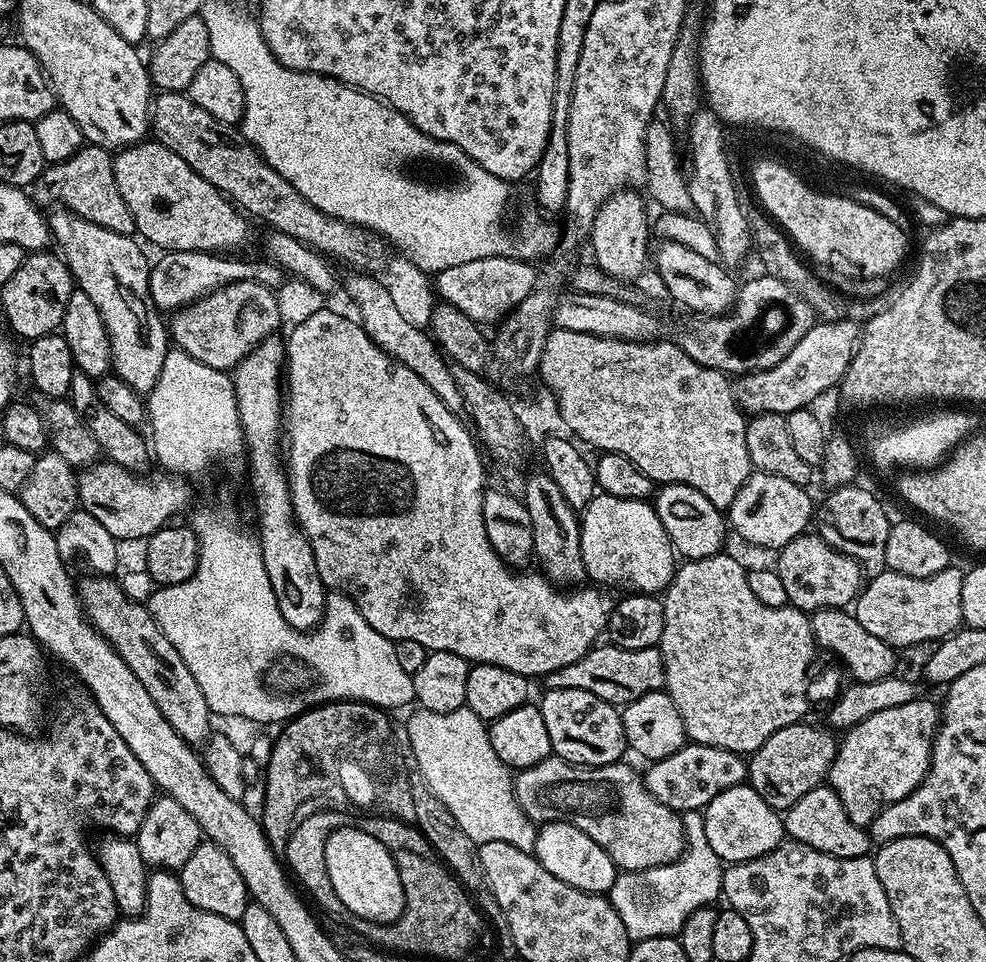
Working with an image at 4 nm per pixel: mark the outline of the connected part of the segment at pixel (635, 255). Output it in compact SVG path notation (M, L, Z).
M636 190L617 193L607 199L597 213L592 226L590 245L594 250L595 265L608 275L622 281L634 282L650 260L650 236L652 228L646 212L647 201Z

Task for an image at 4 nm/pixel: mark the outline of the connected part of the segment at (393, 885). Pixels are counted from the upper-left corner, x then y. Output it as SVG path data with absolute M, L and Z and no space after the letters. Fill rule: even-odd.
M358 826L333 827L326 838L324 861L326 862L326 874L330 874L330 886L334 886L334 894L338 894L338 898L342 902L342 906L346 906L346 910L375 924L393 924L402 914L404 891L396 858L393 852L386 846L382 846L382 842L378 842L378 838L366 834Z

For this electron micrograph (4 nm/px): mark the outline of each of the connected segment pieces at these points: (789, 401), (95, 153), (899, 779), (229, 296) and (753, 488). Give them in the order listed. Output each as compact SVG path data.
M842 318L838 322L830 322L829 324L813 323L812 328L806 330L806 334L798 342L798 346L794 350L790 350L790 354L786 354L786 358L782 358L782 362L778 362L775 370L767 368L761 372L747 372L746 375L735 381L735 395L740 408L744 409L745 406L750 406L750 414L755 414L762 412L762 406L770 406L770 412L772 412L772 406L774 406L774 412L787 414L799 408L815 405L815 400L823 392L828 392L831 388L833 391L843 380L852 364L852 356L856 353L861 331L861 325L859 323L856 325L854 321L848 320L848 318Z
M85 143L70 158L47 165L43 174L31 185L31 195L37 205L68 208L90 222L101 224L103 228L112 228L118 234L132 236L136 232L136 223L126 202L122 202L122 194L118 194L112 161L109 149Z
M917 698L906 702L906 706L893 706L891 710L882 710L879 714L870 714L866 722L858 722L843 733L844 741L835 749L832 767L827 769L827 783L838 794L846 814L858 827L867 829L873 818L886 806L906 798L926 778L928 767L932 764L932 741L942 719L941 709L932 700Z
M234 281L233 284L216 288L200 300L187 304L173 311L170 316L170 340L175 347L190 354L190 358L198 358L198 362L206 362L206 366L214 366L220 372L228 372L235 369L248 357L248 353L256 348L264 340L273 335L276 327L281 327L279 316L277 293L271 287L259 284L256 281Z
M753 471L748 480L734 494L734 502L726 510L726 520L748 544L757 544L760 548L785 548L794 538L805 535L804 528L813 523L814 500L808 497L809 489L802 484L795 484L786 478L774 474Z

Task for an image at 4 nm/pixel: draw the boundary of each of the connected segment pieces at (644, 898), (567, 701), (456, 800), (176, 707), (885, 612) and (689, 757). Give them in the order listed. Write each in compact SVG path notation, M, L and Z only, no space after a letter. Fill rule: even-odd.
M710 850L704 852L685 851L679 860L645 872L621 871L606 893L612 901L622 926L626 926L628 939L637 942L659 936L675 937L682 930L686 918L694 910L715 905L722 896L725 865Z
M548 688L545 696L538 700L542 714L542 722L546 722L546 730L550 734L550 746L553 753L561 760L582 766L606 766L625 759L624 752L628 748L628 739L624 733L624 718L621 709L615 704L598 698L598 694L590 694L587 690L573 688Z
M466 706L449 712L416 710L408 720L408 744L416 759L415 771L428 785L428 791L433 792L444 803L450 814L454 814L454 822L462 826L466 834L470 834L477 846L486 842L510 842L510 846L518 846L518 850L532 852L538 829L537 821L529 818L522 810L516 797L513 773L498 758L498 754L494 754L488 730L489 725Z
M108 574L99 577L100 584L104 588L96 586L86 586L86 598L90 602L90 608L94 610L94 618L98 620L97 629L110 642L110 646L134 670L134 678L146 686L146 691L150 693L150 698L154 698L154 706L162 710L166 722L174 726L174 730L186 743L193 746L200 746L207 741L213 731L213 713L208 711L206 698L202 698L202 689L198 682L194 682L194 674L190 674L190 669L186 667L186 662L178 655L178 650L170 646L170 641L162 630L158 630L158 622L148 612L143 603L131 600L124 593L124 588L116 584L113 588L108 588L112 584L113 577Z
M955 566L943 568L930 578L910 578L910 574L885 570L861 587L854 601L854 615L865 630L874 634L874 638L882 638L882 642L891 644L897 650L927 639L941 641L961 627L964 618L963 582L964 572Z
M685 743L669 760L653 761L643 773L642 779L647 789L658 801L672 800L676 804L676 813L680 814L680 800L688 796L692 800L692 812L699 812L696 804L703 810L712 803L713 796L719 796L723 788L735 788L743 785L748 779L748 766L745 757L738 752L727 752L721 748L707 748L705 744ZM668 768L676 772L672 780L660 780L660 776L668 776ZM668 788L672 788L672 796L668 796Z

